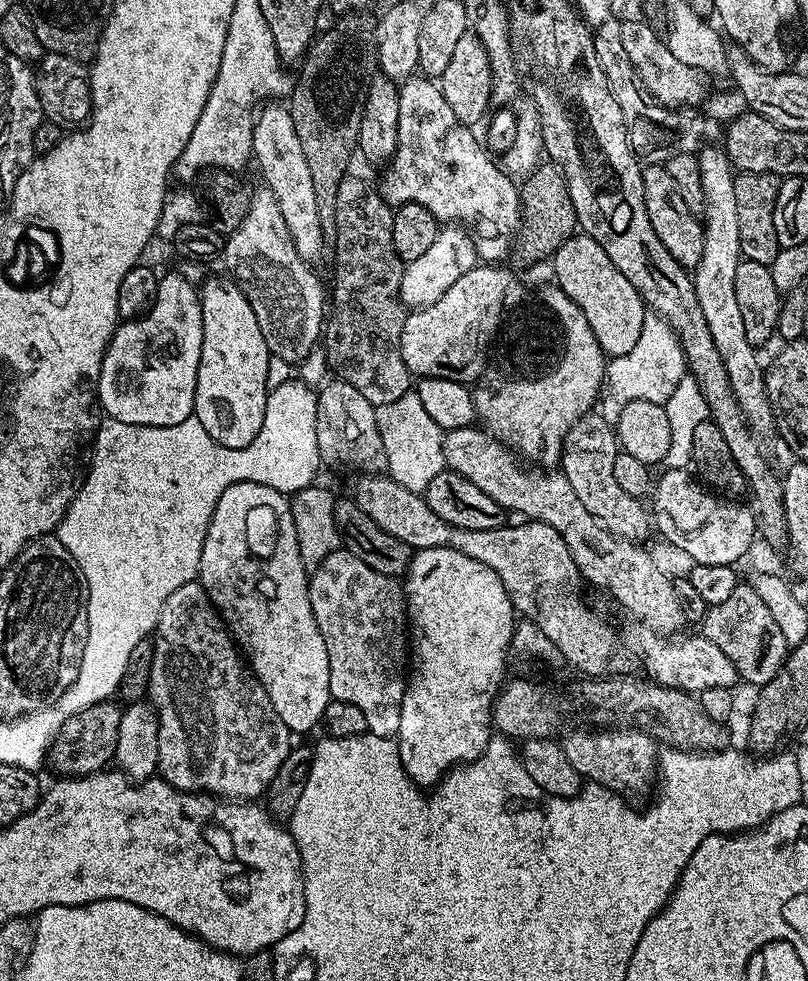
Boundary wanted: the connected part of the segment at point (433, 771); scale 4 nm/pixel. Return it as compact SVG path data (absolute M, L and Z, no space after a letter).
M422 548L413 551L412 561L408 564L406 579L403 581L402 587L406 597L406 611L410 625L410 675L404 685L404 697L402 698L402 718L398 733L400 761L404 763L404 769L408 771L408 776L411 777L413 783L421 789L428 790L439 785L442 777L451 772L453 768L477 760L492 740L494 735L492 706L496 703L496 695L500 693L506 680L504 671L508 668L508 647L511 646L512 635L516 632L518 612L508 597L508 591L500 581L499 574L490 570L480 561L456 552L453 548Z

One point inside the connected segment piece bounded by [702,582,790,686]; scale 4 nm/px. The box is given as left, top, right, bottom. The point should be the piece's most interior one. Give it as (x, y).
(742, 627)

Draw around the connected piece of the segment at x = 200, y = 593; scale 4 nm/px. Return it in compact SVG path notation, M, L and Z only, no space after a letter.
M188 580L186 586L173 588L172 593L164 598L164 605L158 613L154 629L154 662L148 683L148 696L156 709L156 715L160 722L160 729L158 730L158 738L160 739L159 775L169 784L173 784L175 788L180 789L181 792L205 792L217 798L227 798L232 802L255 801L267 793L268 783L274 778L274 774L278 774L278 766L282 766L282 762L286 762L288 753L294 747L293 741L288 741L290 739L288 728L282 722L282 718L278 718L278 710L274 710L274 702L270 702L270 694L266 694L264 687L250 671L249 665L242 659L233 637L220 618L219 612L212 604L212 600L206 594L204 587L196 580Z

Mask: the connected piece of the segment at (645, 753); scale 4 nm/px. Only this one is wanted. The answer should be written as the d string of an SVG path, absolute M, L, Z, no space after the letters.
M632 726L604 727L608 728L601 732L576 732L569 740L563 741L570 766L578 770L581 778L588 779L589 776L592 779L589 781L613 790L651 789L658 776L658 747L655 738L640 728L628 728Z

